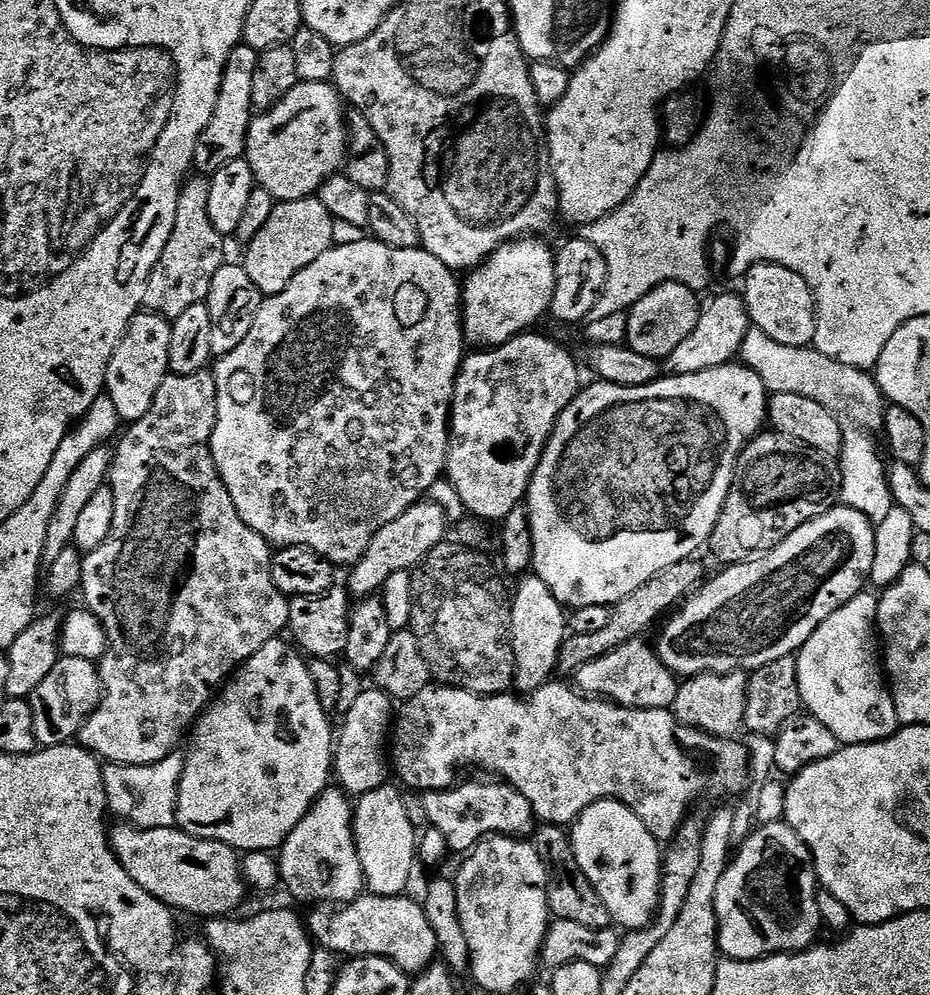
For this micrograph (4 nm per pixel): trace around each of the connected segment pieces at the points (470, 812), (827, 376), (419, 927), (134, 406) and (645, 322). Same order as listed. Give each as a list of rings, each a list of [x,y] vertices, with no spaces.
[[[466,780],[462,784],[468,788],[468,796],[452,796],[448,812],[452,812],[452,824],[456,824],[456,832],[452,832],[452,836],[456,836],[456,844],[449,848],[453,853],[467,853],[491,835],[526,838],[535,831],[533,808],[525,796],[506,782],[494,782]]]
[[[751,327],[740,347],[739,359],[745,368],[754,370],[762,378],[769,393],[802,394],[814,398],[822,406],[833,410],[844,408],[839,417],[844,432],[844,445],[840,447],[840,500],[856,508],[872,523],[877,524],[890,514],[894,506],[888,489],[888,474],[885,461],[880,461],[880,452],[868,432],[883,429],[886,399],[876,384],[871,371],[846,366],[837,360],[826,358],[815,347],[795,348],[782,346],[774,338],[766,338],[762,330]]]
[[[368,892],[348,905],[336,909],[316,908],[311,912],[313,913],[306,918],[306,927],[313,941],[330,952],[344,955],[344,958],[384,957],[393,961],[406,974],[416,976],[427,969],[437,957],[437,939],[434,938],[434,930],[426,919],[423,905],[419,901],[414,902],[410,896],[380,896]]]
[[[141,310],[130,322],[122,342],[114,350],[110,366],[106,370],[104,387],[111,402],[114,402],[121,421],[141,420],[150,406],[154,406],[154,394],[158,394],[158,386],[162,386],[162,382],[170,374],[168,363],[171,333],[169,317],[161,316],[155,310]]]
[[[660,284],[656,288],[653,288],[638,303],[632,305],[630,311],[627,313],[627,347],[632,348],[634,354],[642,354],[651,360],[663,361],[664,357],[671,354],[680,343],[686,342],[690,330],[694,330],[702,307],[701,301],[696,301],[696,296],[697,293],[684,284]]]

